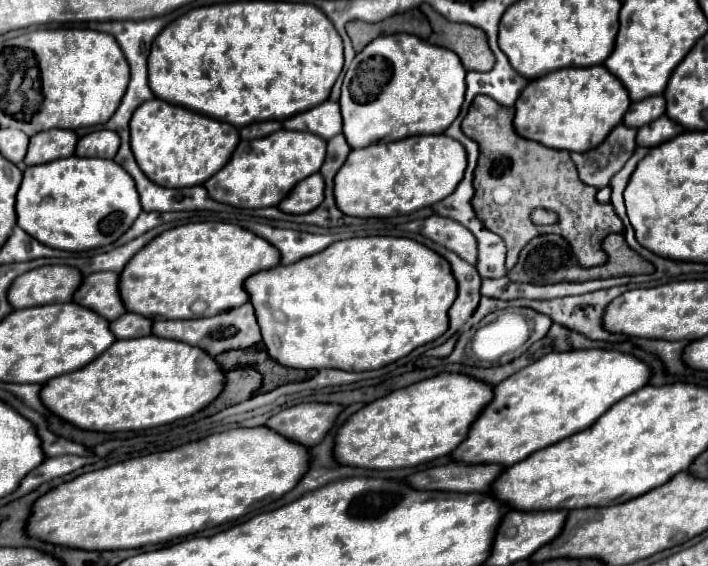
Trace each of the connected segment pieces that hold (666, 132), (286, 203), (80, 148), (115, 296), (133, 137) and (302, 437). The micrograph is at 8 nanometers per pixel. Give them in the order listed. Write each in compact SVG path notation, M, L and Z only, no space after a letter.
M660 117L660 119L652 121L650 125L644 125L638 129L636 145L638 147L656 147L656 145L680 135L682 131L684 131L682 125L676 125L668 117Z
M314 173L312 177L306 177L304 181L300 181L292 189L292 193L288 193L284 201L280 201L278 209L284 213L302 215L316 209L320 201L324 201L324 179L320 177L320 173Z
M92 131L84 135L76 145L78 157L104 157L114 159L120 147L120 137L112 131Z
M92 273L82 279L82 285L76 289L74 303L96 311L100 317L112 321L120 317L126 309L118 293L118 275L116 273Z
M150 99L140 105L130 121L130 143L136 163L160 187L202 185L228 163L238 141L240 135L234 125L170 105L162 99Z
M300 403L272 415L266 427L304 447L314 447L332 429L340 411L342 407L332 403Z

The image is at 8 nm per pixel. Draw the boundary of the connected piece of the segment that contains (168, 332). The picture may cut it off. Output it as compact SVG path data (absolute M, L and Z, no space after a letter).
M244 303L242 307L236 307L232 311L224 311L220 315L214 317L206 317L206 319L192 319L192 321L156 321L152 325L152 333L156 337L166 337L166 339L174 339L174 341L182 341L188 345L196 345L202 351L206 351L208 355L218 355L230 349L248 349L254 343L258 343L260 337L260 327L256 323L254 317L254 309L250 303Z

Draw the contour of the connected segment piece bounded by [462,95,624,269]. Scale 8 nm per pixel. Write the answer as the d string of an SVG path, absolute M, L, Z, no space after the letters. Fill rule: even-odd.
M480 95L472 101L472 107L462 121L464 135L470 137L472 141L476 141L480 147L480 157L478 157L478 165L474 171L474 191L476 193L472 197L472 209L488 231L492 231L504 239L506 249L508 249L506 269L512 269L522 247L534 235L546 235L546 233L558 233L564 239L568 239L568 243L582 267L596 267L600 263L606 263L606 253L602 253L602 249L600 249L604 237L610 233L622 233L622 229L624 229L614 207L610 203L602 205L596 201L596 197L594 197L596 189L584 185L578 179L578 171L576 171L568 151L554 151L554 149L548 149L536 141L522 139L520 135L516 135L512 119L514 119L512 107L502 107L492 97ZM536 207L546 207L546 209L556 211L560 215L560 223L558 225L534 225L530 221L530 211Z

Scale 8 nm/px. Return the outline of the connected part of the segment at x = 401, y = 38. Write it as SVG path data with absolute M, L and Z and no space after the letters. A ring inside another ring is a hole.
M382 35L350 63L340 95L344 137L352 149L414 135L444 133L458 117L466 93L466 69L450 49L408 35Z

